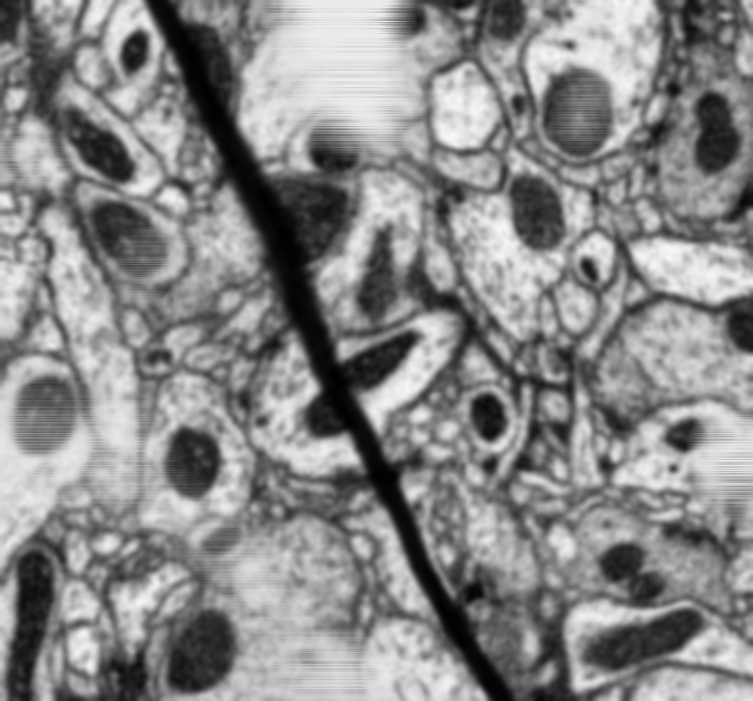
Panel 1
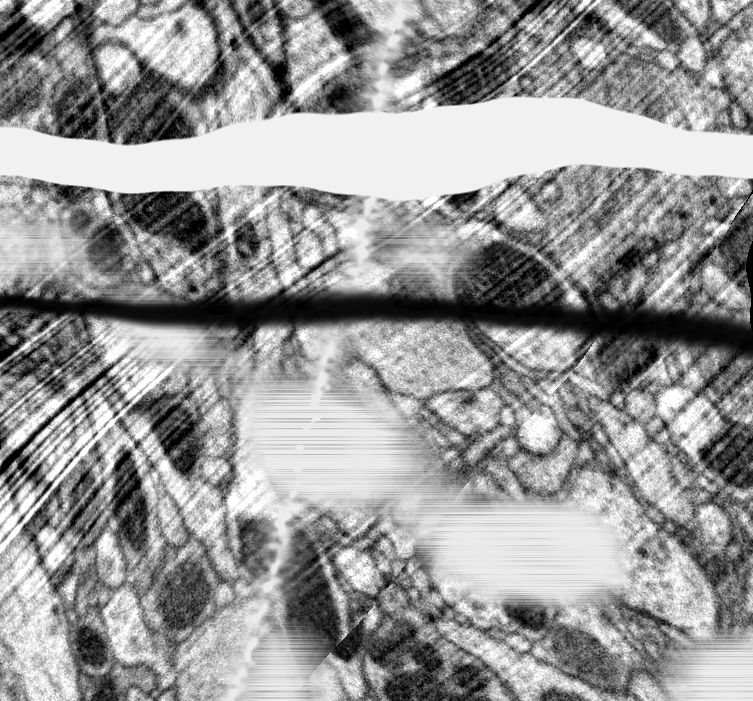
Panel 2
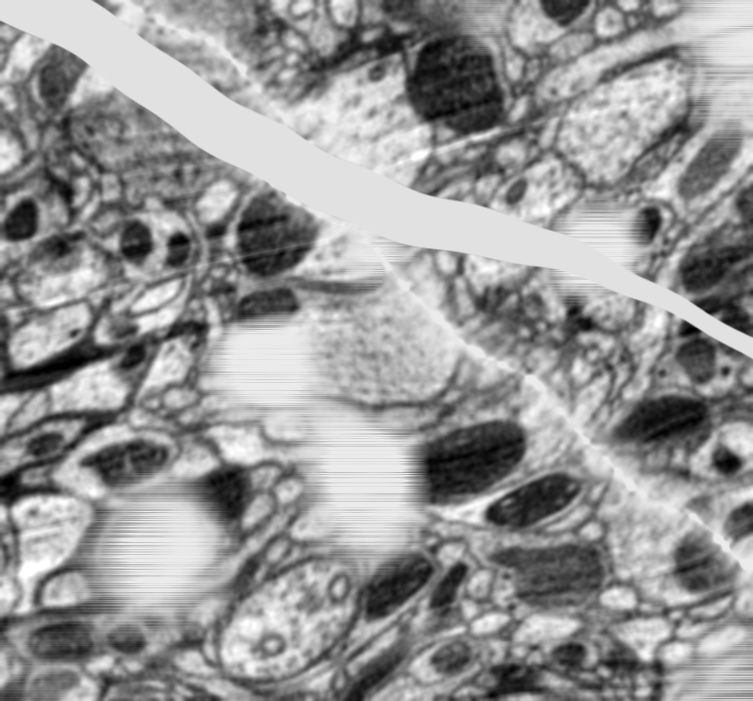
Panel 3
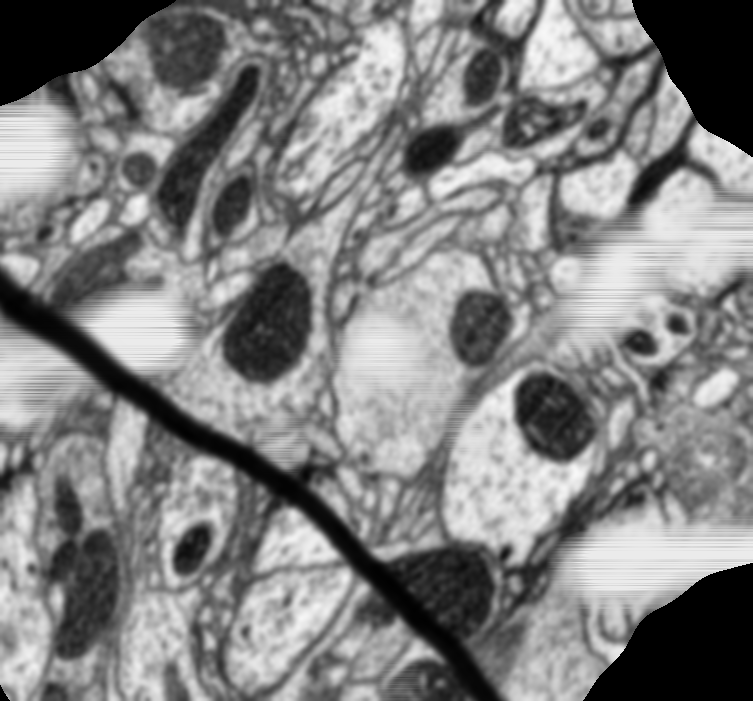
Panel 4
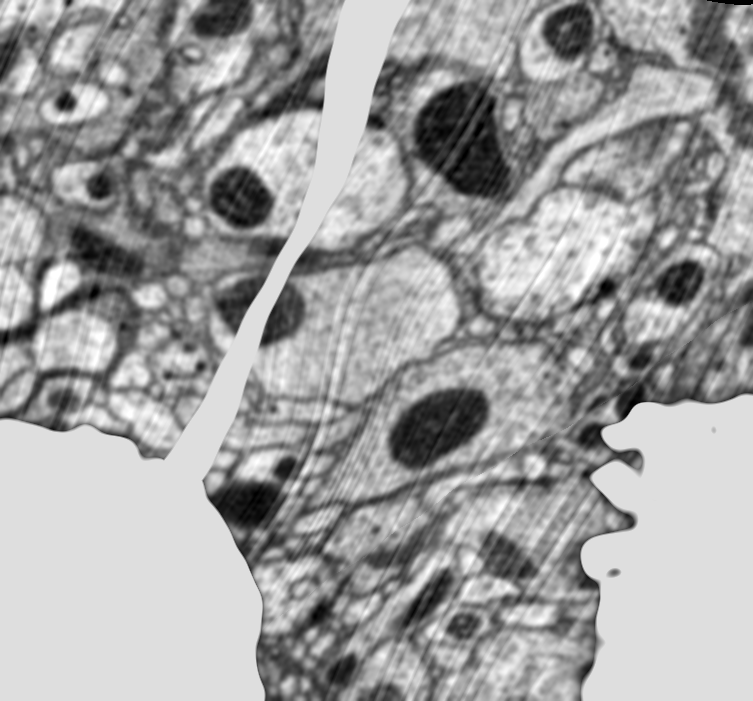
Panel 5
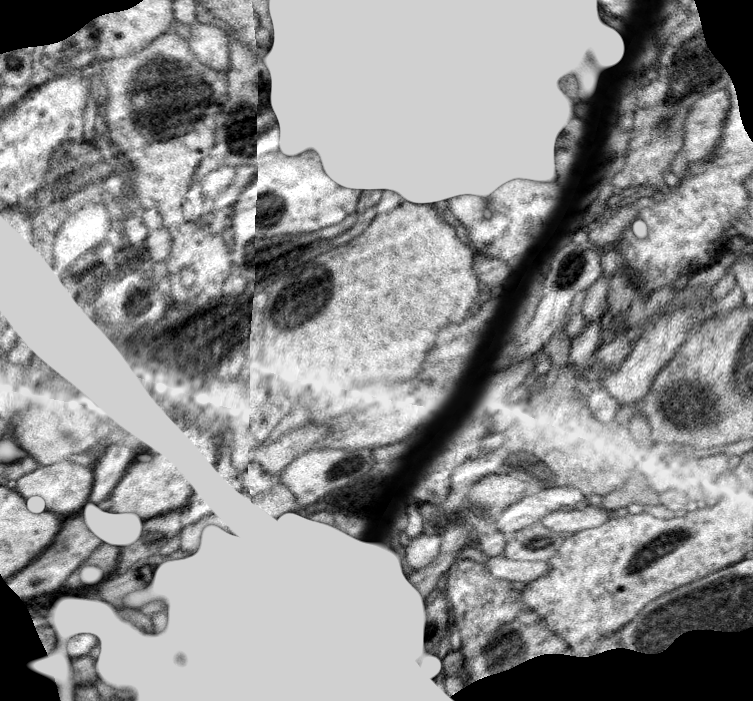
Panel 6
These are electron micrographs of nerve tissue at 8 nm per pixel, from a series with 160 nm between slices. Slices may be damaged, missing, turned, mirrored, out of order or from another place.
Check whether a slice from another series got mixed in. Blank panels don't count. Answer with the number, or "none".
1

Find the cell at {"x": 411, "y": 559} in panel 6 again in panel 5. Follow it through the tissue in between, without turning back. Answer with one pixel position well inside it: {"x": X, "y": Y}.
{"x": 359, "y": 611}

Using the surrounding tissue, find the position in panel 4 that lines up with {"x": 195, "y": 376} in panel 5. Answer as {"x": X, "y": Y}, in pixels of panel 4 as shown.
{"x": 479, "y": 226}

